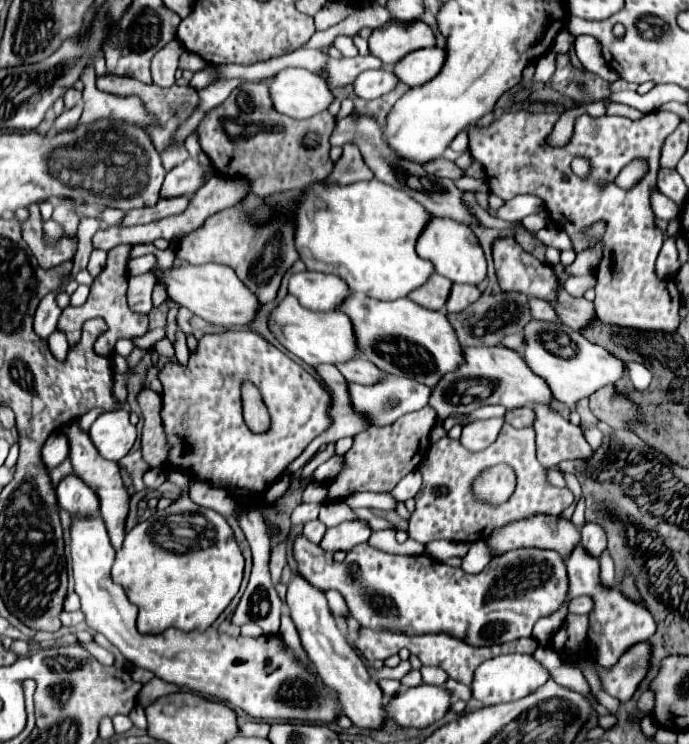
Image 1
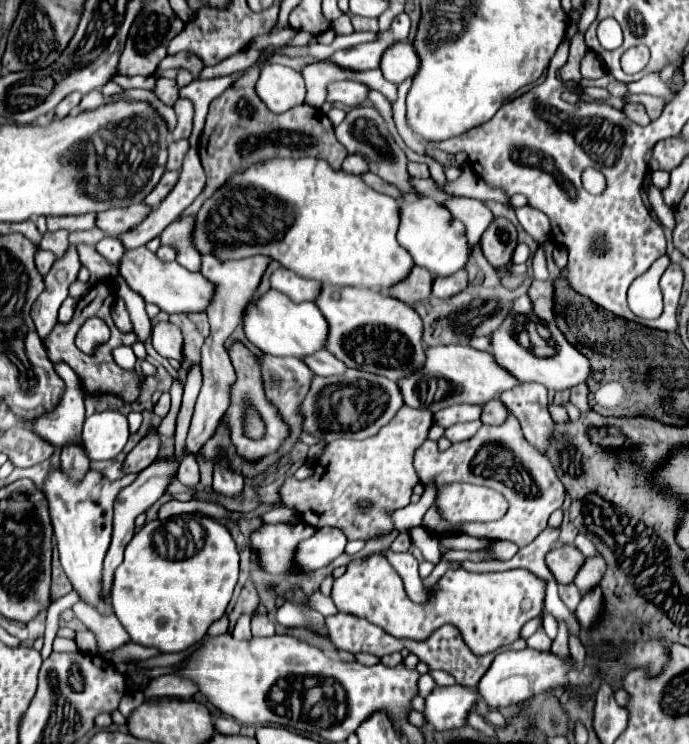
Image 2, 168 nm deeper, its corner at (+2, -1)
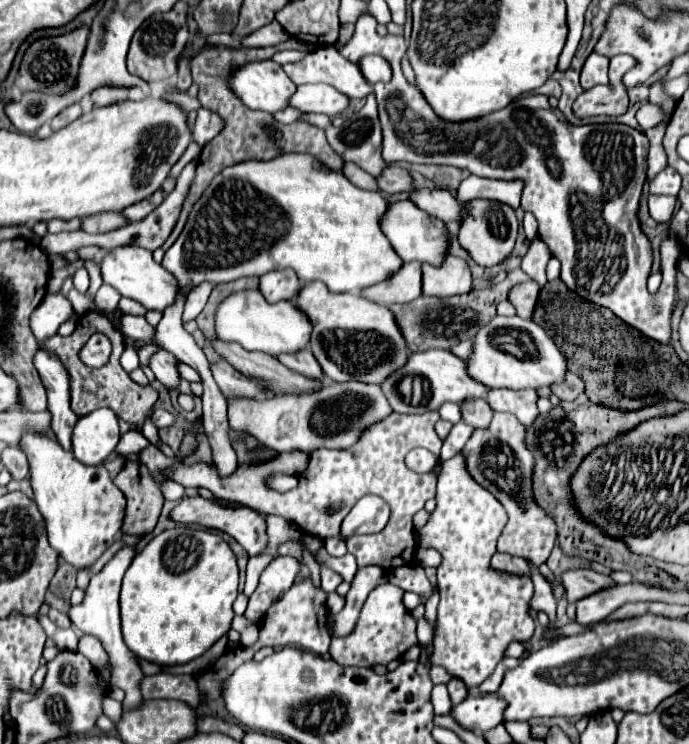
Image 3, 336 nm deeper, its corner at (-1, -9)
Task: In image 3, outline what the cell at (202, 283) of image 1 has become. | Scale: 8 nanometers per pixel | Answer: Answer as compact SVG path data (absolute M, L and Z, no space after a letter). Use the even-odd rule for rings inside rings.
M120 246L104 254L100 260L100 272L104 284L110 284L120 292L120 296L132 298L140 302L146 310L164 310L166 306L174 304L174 298L178 294L178 282L170 272L166 272L160 264L154 262L152 252L140 246Z

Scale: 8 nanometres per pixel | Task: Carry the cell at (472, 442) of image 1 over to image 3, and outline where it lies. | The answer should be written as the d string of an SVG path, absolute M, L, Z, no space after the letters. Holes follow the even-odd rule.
M464 422L454 424L454 428L450 430L450 434L448 434L446 440L444 440L440 458L442 458L442 460L448 460L448 458L452 458L454 454L458 454L458 452L464 448L464 444L468 442L468 438L472 436L472 432L474 432L474 428L468 426L468 424L464 424Z

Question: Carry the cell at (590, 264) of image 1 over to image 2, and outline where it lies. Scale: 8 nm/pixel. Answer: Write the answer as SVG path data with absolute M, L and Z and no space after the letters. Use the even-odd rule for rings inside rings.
M539 246L539 250L537 250L537 254L533 256L533 274L535 274L535 278L539 278L539 280L547 280L549 278L547 262L545 262L545 254L543 254L541 246Z

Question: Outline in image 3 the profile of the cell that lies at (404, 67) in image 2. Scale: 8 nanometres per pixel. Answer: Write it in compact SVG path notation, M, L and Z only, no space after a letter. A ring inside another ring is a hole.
M362 56L358 60L358 66L362 68L362 76L366 76L366 82L388 82L392 78L390 64L382 56Z

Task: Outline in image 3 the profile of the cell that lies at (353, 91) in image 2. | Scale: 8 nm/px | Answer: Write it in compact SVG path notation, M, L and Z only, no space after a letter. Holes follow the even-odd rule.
M302 84L290 98L290 108L300 112L320 112L336 116L348 106L348 98L328 84Z

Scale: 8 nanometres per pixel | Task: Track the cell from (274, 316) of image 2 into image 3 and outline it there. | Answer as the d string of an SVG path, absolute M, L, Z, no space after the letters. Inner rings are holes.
M238 290L226 296L214 314L216 334L222 340L238 342L242 348L250 352L264 352L270 356L278 356L284 352L298 352L308 346L312 324L304 312L298 312L294 302L280 300L276 304L268 304L260 290Z

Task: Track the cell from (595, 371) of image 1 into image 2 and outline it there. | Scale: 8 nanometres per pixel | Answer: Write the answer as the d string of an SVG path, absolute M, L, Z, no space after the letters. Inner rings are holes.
M515 314L515 316L509 316L491 336L491 342L493 342L493 354L497 358L497 362L507 368L515 378L523 380L523 382L539 382L543 384L545 388L553 390L553 392L563 392L563 390L571 390L575 384L583 384L587 382L587 378L593 374L591 370L591 362L587 360L587 356L581 356L579 350L575 350L573 344L567 342L567 338L563 336L563 332L559 332L559 328L555 324L547 324L543 322L549 330L551 330L551 338L555 340L555 344L559 346L559 350L549 356L549 358L541 358L541 356L535 356L531 350L523 348L515 336L515 326L517 324L525 324L529 316L521 316L521 314Z

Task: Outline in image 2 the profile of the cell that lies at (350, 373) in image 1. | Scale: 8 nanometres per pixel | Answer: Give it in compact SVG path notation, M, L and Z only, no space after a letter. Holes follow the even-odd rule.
M319 350L313 356L303 358L303 362L317 374L317 376L337 376L347 372L347 366L337 360L337 356L331 356L331 352L327 350Z

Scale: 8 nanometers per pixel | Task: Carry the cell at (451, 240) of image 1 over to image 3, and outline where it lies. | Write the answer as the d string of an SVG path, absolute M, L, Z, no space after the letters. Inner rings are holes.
M400 200L390 204L388 202L388 212L380 220L384 236L390 240L394 252L404 260L418 260L418 262L430 262L430 264L440 264L444 256L448 254L448 232L442 220L430 216L428 212L420 210L416 204L410 200Z

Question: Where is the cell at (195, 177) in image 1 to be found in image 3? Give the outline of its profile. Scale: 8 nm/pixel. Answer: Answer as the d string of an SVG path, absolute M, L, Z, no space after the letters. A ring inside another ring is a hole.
M158 190L158 192L154 192L152 196L148 196L146 200L138 202L138 204L132 204L130 208L124 208L122 214L126 216L128 222L138 222L138 220L146 218L156 206L160 206L162 200L164 200L164 194L162 194L162 190Z

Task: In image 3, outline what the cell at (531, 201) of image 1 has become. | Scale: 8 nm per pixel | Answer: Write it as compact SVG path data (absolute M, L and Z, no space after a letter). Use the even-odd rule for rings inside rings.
M412 188L408 198L418 208L422 208L428 214L440 218L442 222L448 222L448 220L460 222L462 204L458 204L456 198L448 190L438 190L438 188Z

